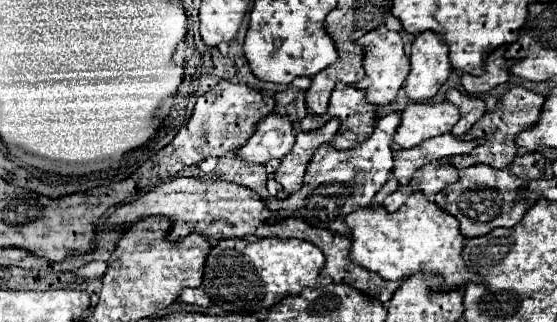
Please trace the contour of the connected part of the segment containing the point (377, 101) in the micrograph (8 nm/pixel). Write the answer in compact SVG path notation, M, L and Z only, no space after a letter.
M379 26L365 36L359 38L359 44L365 48L365 78L357 82L357 88L363 88L367 92L367 102L373 106L387 106L397 98L399 88L403 86L407 74L409 74L409 58L405 56L403 50L403 40L401 34L395 30L389 30L387 26Z

